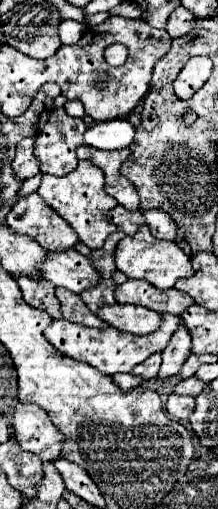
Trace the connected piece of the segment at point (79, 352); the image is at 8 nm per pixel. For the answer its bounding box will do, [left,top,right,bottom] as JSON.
[44,315,180,375]

